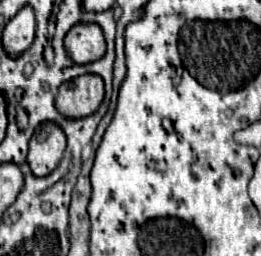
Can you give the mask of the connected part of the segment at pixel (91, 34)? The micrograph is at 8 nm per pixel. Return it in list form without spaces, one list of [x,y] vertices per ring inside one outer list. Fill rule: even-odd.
[[[77,23],[65,37],[65,49],[79,65],[101,59],[105,55],[103,29],[97,23]]]

